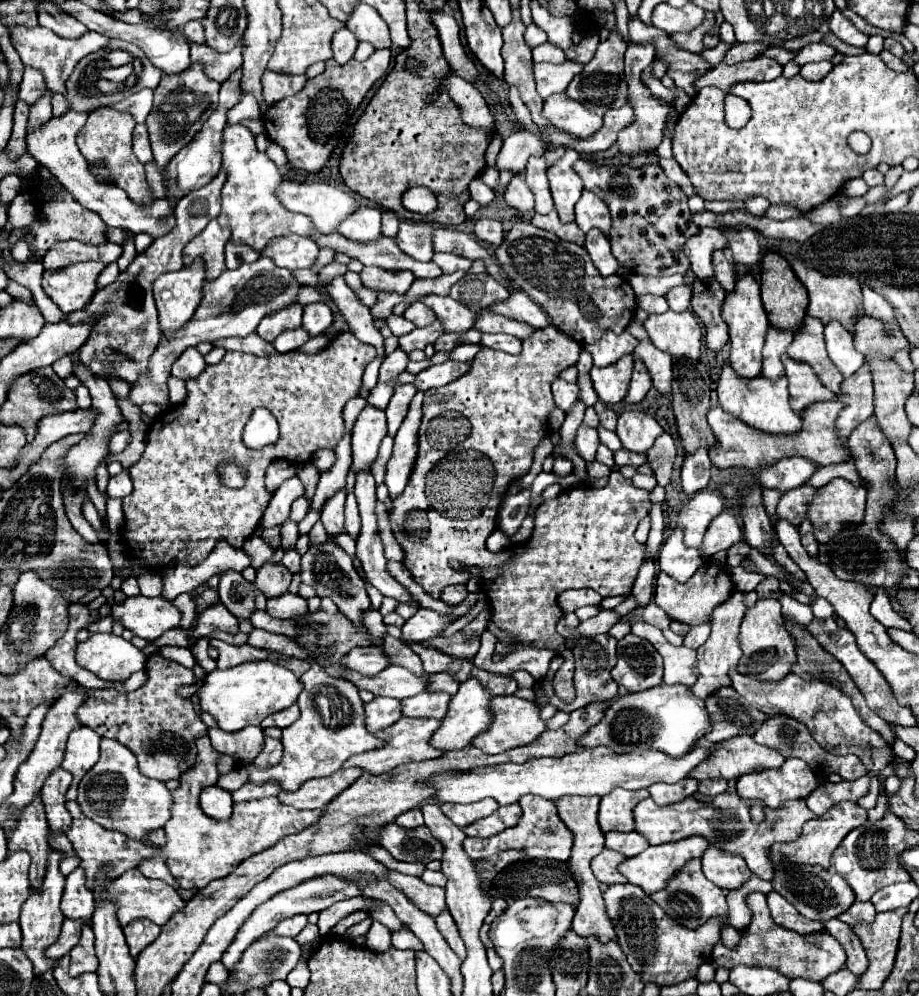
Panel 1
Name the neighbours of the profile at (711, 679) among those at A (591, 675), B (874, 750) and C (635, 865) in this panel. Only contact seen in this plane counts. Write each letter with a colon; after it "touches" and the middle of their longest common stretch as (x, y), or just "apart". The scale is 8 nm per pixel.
A: apart
B: touches (730, 677)
C: apart

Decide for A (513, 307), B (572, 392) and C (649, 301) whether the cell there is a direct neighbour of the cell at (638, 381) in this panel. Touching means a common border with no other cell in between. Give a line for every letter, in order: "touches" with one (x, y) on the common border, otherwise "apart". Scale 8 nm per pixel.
A: apart
B: apart
C: apart

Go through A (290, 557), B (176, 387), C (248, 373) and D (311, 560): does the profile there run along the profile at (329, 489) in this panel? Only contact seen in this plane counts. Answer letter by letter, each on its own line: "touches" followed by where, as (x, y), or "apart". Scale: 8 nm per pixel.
A: apart
B: apart
C: touches (340, 440)
D: apart

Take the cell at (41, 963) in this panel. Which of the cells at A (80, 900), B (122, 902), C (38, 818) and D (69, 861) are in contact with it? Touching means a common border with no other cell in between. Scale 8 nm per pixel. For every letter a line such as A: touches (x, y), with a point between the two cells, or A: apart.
A: touches (61, 898)
B: apart
C: touches (44, 873)
D: touches (58, 866)

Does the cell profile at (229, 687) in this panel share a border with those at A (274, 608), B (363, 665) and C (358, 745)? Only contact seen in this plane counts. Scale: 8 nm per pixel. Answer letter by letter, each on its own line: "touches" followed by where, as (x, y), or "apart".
A: apart
B: apart
C: touches (300, 691)

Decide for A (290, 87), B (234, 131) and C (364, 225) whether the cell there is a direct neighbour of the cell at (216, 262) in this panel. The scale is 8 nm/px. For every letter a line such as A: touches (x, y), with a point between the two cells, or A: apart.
A: apart
B: touches (225, 226)
C: apart

